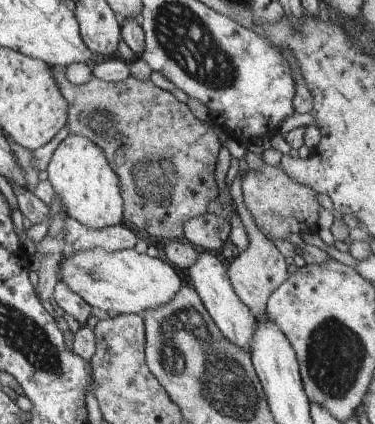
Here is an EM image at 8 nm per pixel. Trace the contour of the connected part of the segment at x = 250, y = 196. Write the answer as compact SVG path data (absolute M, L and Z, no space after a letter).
M263 164L259 170L249 170L242 177L243 202L256 222L257 228L271 241L288 240L289 232L296 232L299 236L307 234L312 237L319 231L319 216L321 205L316 192L307 184L299 184L287 176L281 164L272 166Z

